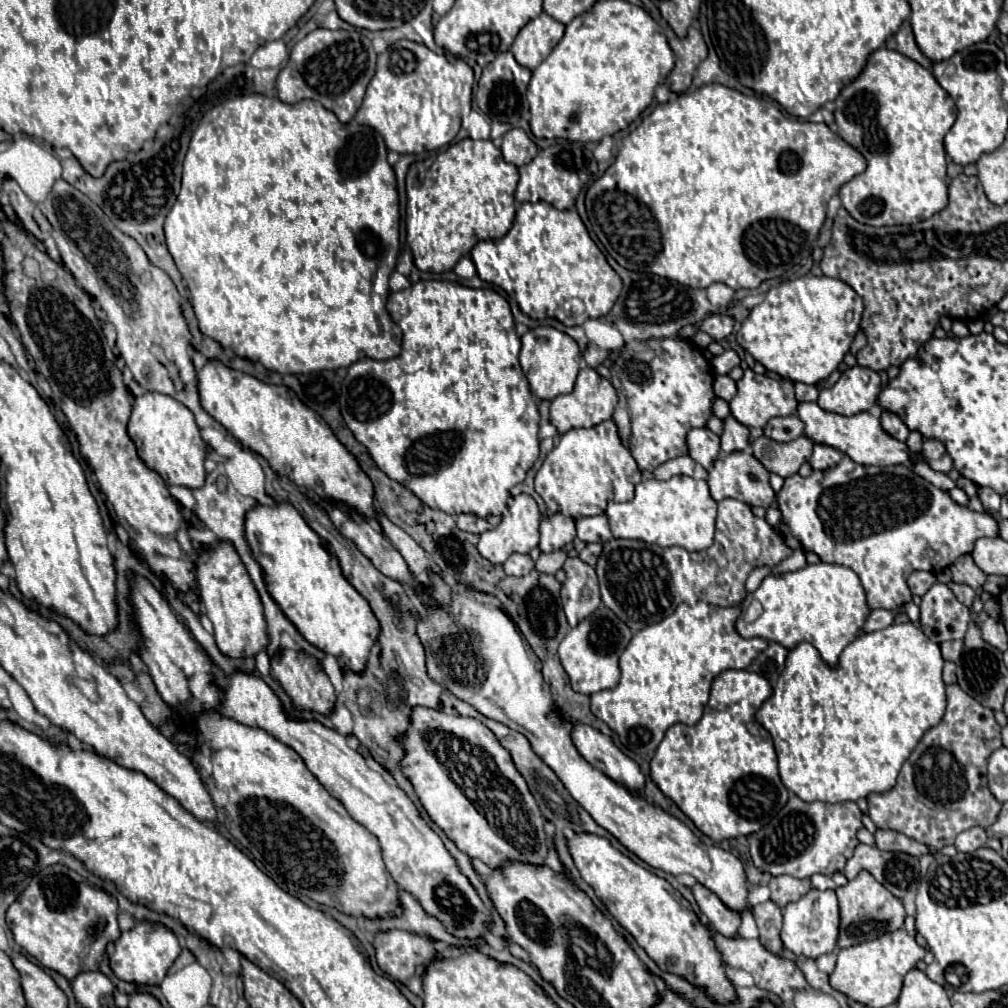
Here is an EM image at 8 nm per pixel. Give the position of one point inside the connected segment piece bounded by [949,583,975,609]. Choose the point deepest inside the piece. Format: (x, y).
(964, 593)

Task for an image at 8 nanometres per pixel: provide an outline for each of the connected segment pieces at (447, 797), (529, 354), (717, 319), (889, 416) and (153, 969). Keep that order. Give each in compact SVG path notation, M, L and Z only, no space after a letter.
M413 707L411 727L403 737L405 757L403 771L415 787L423 807L431 819L447 833L447 837L469 857L481 859L487 867L499 869L505 861L521 861L531 865L543 865L549 851L549 837L543 829L545 817L541 817L535 797L529 793L525 779L517 773L513 759L505 753L505 747L489 733L489 729L469 717L445 715L443 711Z
M539 327L529 329L521 337L521 353L519 353L521 369L529 381L529 387L535 397L539 399L555 399L557 395L571 393L575 387L575 379L579 373L579 361L581 353L577 343L563 331L557 331L555 327Z
M715 313L715 315L709 315L707 319L703 319L701 323L701 331L709 333L715 341L721 341L725 339L735 327L735 319L729 317L729 315L721 315L721 313Z
M883 413L881 415L881 427L883 427L883 431L887 435L895 437L897 441L905 441L907 435L909 435L909 429L905 427L905 423L897 415L893 415L893 413Z
M141 921L133 929L121 933L121 937L113 947L113 955L109 955L109 965L113 973L127 983L161 985L165 973L169 971L173 961L179 957L179 953L181 953L179 941L171 931L167 931L161 923Z

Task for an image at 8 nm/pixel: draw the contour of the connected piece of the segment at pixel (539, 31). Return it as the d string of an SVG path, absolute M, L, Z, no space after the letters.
M541 13L519 31L519 35L511 45L511 53L515 55L519 65L535 69L561 41L563 31L565 31L563 23L555 21L547 13Z

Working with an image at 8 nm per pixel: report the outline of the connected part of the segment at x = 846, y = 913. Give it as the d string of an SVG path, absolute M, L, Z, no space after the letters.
M861 871L853 881L849 881L843 887L835 889L839 899L839 911L841 911L841 925L839 925L839 939L837 947L851 947L875 937L881 937L885 933L897 931L903 927L905 909L901 899L893 897L881 883L875 881L875 877L867 871Z

